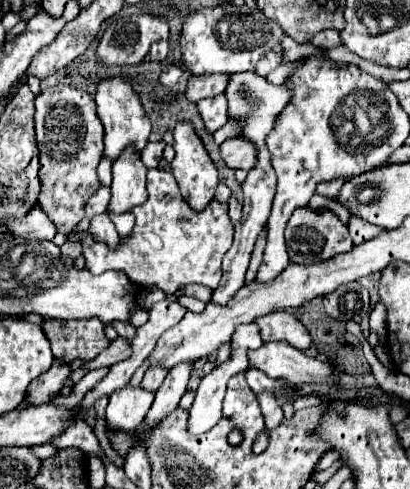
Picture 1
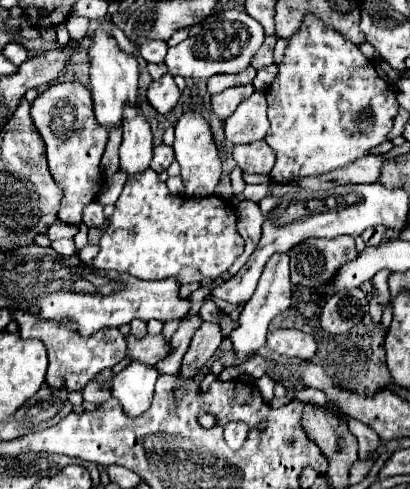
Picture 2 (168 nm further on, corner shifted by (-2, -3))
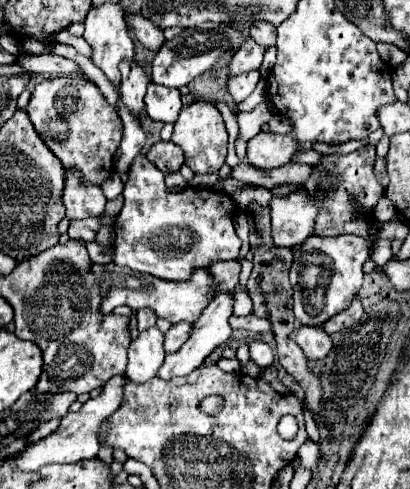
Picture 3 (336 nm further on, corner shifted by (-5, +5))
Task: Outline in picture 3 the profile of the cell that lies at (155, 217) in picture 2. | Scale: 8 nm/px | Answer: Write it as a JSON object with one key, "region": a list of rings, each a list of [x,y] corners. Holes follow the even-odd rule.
{"region":[[[144,154],[136,156],[124,186],[124,208],[114,222],[114,262],[138,272],[152,274],[162,280],[186,280],[194,268],[208,268],[220,260],[236,260],[240,252],[240,238],[234,230],[234,200],[216,188],[188,186],[180,192],[170,192],[164,184],[164,172],[160,172]]]}

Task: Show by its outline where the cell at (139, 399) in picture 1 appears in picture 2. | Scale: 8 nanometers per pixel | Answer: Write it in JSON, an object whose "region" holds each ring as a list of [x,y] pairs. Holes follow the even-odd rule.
{"region":[[[135,360],[115,376],[113,396],[121,402],[123,410],[131,416],[139,416],[149,410],[153,400],[153,386],[159,378],[159,372],[153,366],[137,364]]]}

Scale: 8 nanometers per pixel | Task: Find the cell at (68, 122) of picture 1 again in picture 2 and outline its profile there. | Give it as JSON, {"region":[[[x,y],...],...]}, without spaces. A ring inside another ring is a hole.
{"region":[[[57,82],[45,88],[31,104],[31,120],[45,142],[49,172],[65,192],[59,220],[79,224],[83,208],[99,196],[99,190],[106,181],[101,171],[101,156],[109,130],[97,124],[93,116],[91,92],[81,82]]]}

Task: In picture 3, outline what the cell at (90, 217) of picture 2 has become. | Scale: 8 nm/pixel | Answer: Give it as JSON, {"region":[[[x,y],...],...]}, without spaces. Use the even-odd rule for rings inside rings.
{"region":[[[68,172],[64,188],[64,204],[66,216],[70,220],[82,220],[90,216],[102,216],[106,196],[100,190],[100,186],[82,186],[80,176],[76,176],[76,172]]]}

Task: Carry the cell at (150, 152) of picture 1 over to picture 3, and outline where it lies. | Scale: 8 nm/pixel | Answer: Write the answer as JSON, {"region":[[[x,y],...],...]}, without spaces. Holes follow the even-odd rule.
{"region":[[[164,140],[156,142],[156,144],[148,150],[146,158],[148,158],[152,164],[156,164],[162,172],[180,170],[180,166],[184,164],[184,154],[182,154],[180,146],[176,146],[174,142],[164,142]]]}

